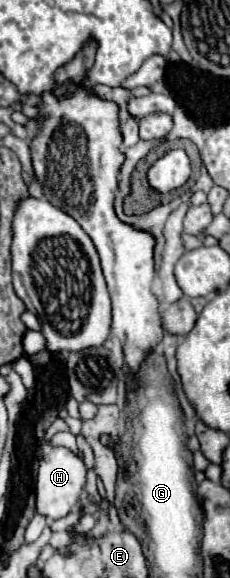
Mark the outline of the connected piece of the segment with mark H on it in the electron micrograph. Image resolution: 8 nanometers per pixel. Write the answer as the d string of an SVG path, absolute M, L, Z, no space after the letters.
M51 448L43 458L41 458L41 464L39 464L39 474L37 474L37 512L45 518L51 518L51 520L59 520L63 516L67 516L75 506L77 506L77 500L83 492L83 486L85 486L85 474L87 474L87 468L85 468L85 462L81 456L73 454L71 450L67 448Z

